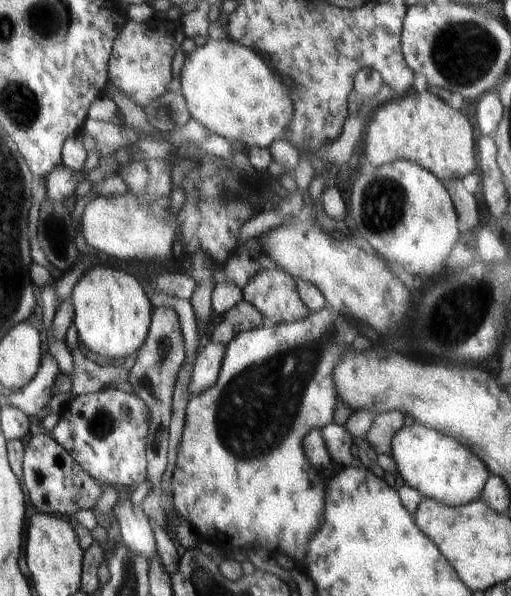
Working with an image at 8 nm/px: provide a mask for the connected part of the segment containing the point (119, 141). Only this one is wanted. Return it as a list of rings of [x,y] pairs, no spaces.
[[[87,118],[82,133],[91,135],[97,143],[97,151],[90,153],[84,164],[83,171],[87,172],[97,167],[98,159],[107,154],[113,154],[117,149],[133,144],[139,139],[134,129],[124,125],[104,123],[100,120]]]

